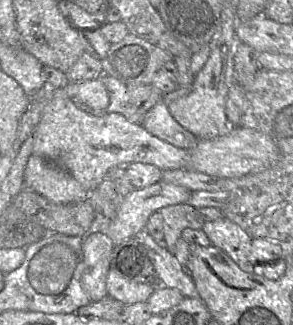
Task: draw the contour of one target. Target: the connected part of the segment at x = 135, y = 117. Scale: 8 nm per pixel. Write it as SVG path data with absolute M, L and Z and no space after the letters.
M102 74L100 76L104 82L104 85L109 94L109 104L105 109L94 109L88 104L75 101L76 104L84 111L102 115L107 113L120 113L128 121L132 123L142 124L142 120L146 113L141 112L130 100L127 93L127 86L118 80L107 74Z

